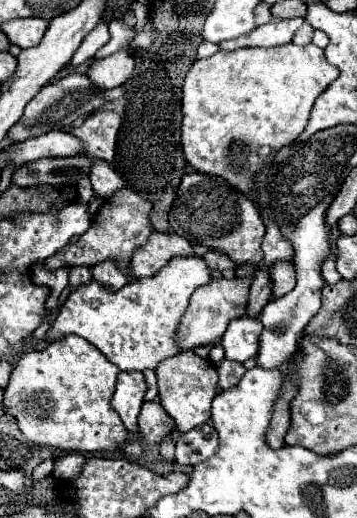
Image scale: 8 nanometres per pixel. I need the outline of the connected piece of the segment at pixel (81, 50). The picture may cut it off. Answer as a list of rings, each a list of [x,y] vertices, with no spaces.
[[[98,23],[98,25],[86,35],[86,39],[84,39],[82,45],[78,47],[78,51],[74,53],[74,57],[72,57],[70,63],[72,63],[72,65],[80,65],[80,63],[84,63],[86,59],[92,59],[94,53],[96,53],[100,47],[104,47],[108,41],[110,41],[108,25],[106,25],[106,23]]]

